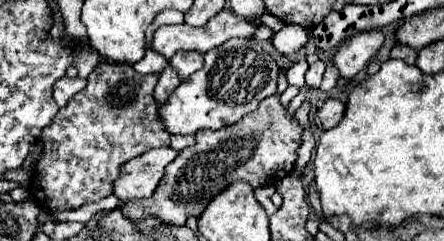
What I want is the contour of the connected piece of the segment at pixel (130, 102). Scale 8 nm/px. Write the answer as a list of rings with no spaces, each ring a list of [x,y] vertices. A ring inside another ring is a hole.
[[[102,63],[88,75],[86,89],[82,89],[80,95],[74,95],[74,99],[64,109],[60,109],[54,121],[42,131],[44,151],[36,163],[34,173],[34,201],[40,209],[56,213],[100,201],[112,195],[112,183],[118,177],[122,163],[154,147],[170,145],[170,135],[162,131],[162,123],[158,121],[158,103],[152,97],[158,77],[158,73],[138,75],[136,71],[132,71],[130,65],[124,63]]]

